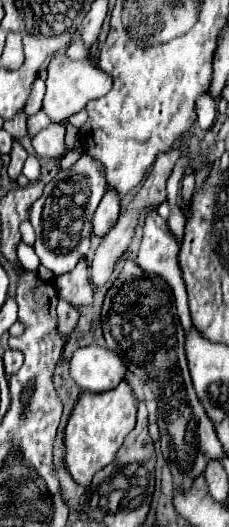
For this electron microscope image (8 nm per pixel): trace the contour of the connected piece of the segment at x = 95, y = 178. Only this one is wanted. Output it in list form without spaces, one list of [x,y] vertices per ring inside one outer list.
[[[82,156],[72,168],[60,170],[44,188],[44,194],[30,206],[30,224],[36,232],[34,250],[40,263],[44,264],[55,277],[70,272],[82,254],[90,248],[92,234],[92,218],[100,204],[102,194],[106,192],[106,180],[102,180],[102,168],[98,168],[98,160],[90,160],[90,156]]]

